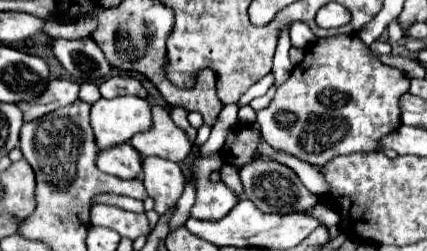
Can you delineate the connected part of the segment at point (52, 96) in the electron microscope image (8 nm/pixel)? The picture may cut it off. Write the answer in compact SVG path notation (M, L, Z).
M53 78L47 82L47 90L39 98L33 98L31 102L17 102L19 110L23 110L23 120L31 122L37 118L43 118L45 114L67 106L77 100L79 84L67 78Z

